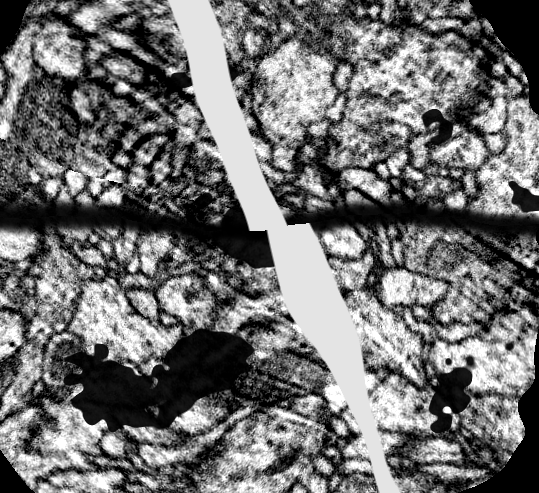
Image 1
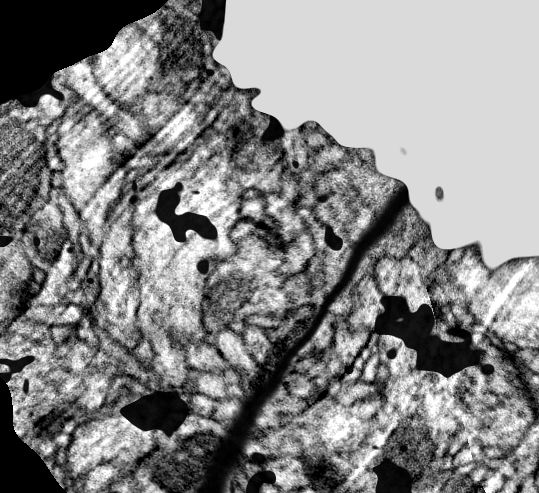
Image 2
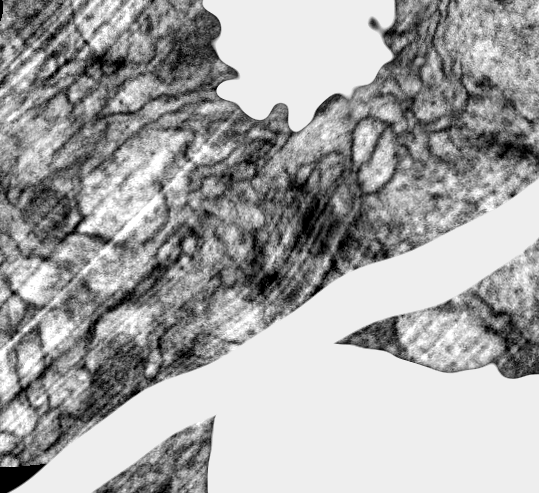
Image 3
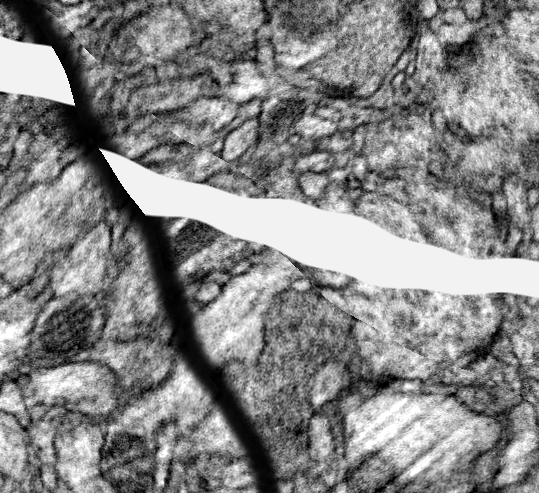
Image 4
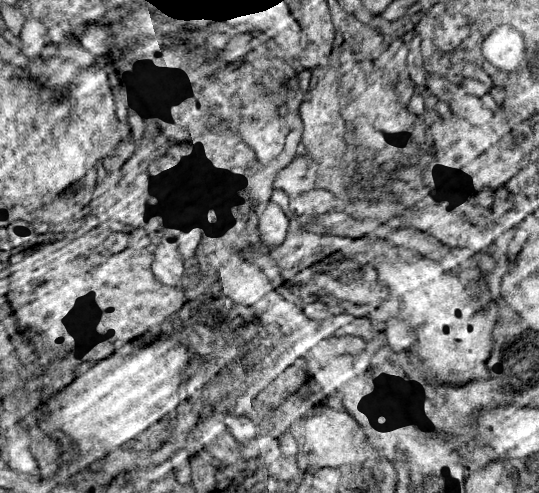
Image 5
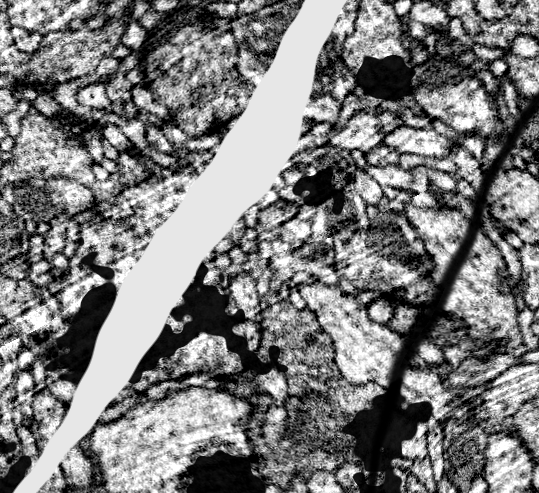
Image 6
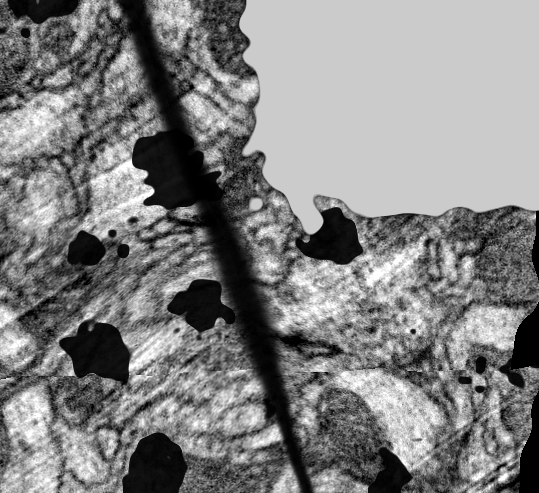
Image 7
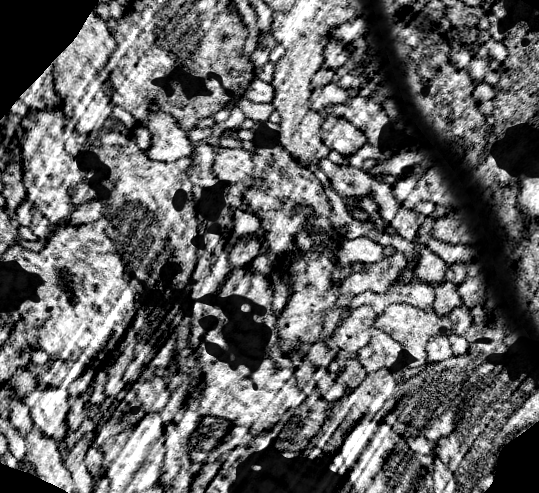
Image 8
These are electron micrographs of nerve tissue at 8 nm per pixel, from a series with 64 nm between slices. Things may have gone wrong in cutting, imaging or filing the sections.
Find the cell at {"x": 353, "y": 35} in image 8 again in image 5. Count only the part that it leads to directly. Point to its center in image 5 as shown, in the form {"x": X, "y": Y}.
{"x": 136, "y": 168}

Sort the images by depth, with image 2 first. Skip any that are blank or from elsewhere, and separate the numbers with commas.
2, 7, 6, 4, 5, 3, 1, 8

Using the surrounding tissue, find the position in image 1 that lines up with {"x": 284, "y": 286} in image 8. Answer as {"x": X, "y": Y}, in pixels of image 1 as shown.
{"x": 173, "y": 263}

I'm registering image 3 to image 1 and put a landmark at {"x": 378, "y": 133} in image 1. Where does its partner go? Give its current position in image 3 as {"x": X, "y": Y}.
{"x": 433, "y": 194}

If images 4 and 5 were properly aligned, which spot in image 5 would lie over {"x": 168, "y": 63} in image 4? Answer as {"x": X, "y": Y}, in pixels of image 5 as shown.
{"x": 369, "y": 161}

